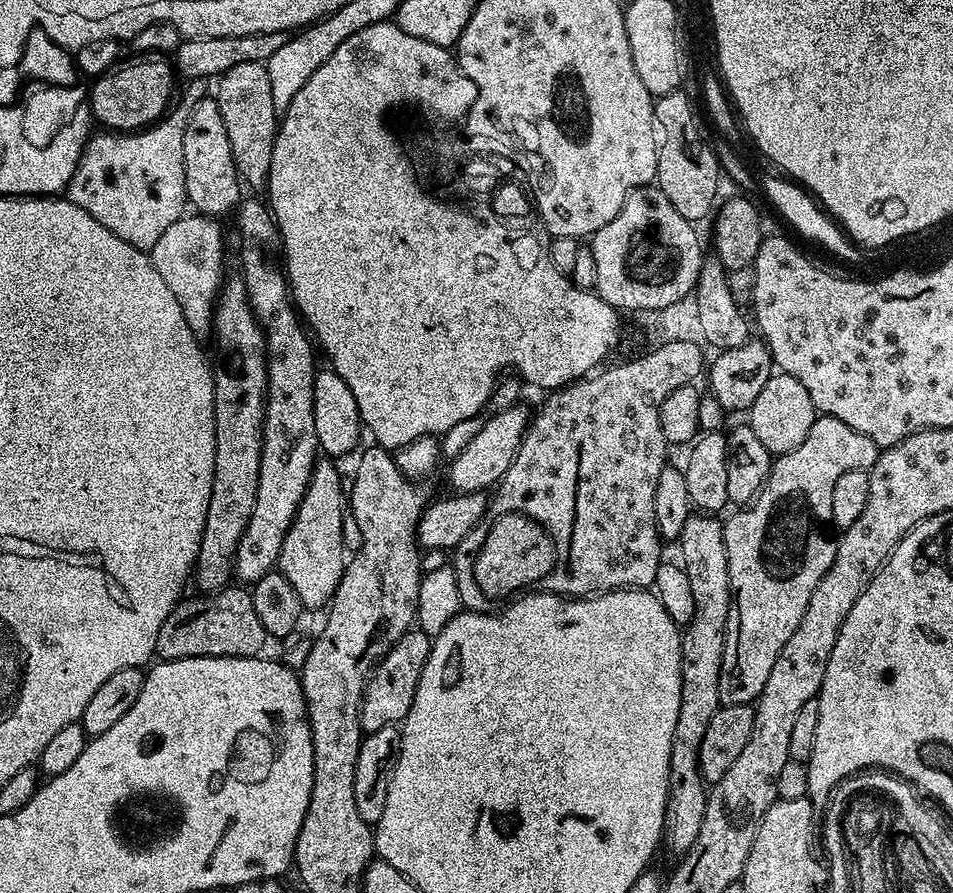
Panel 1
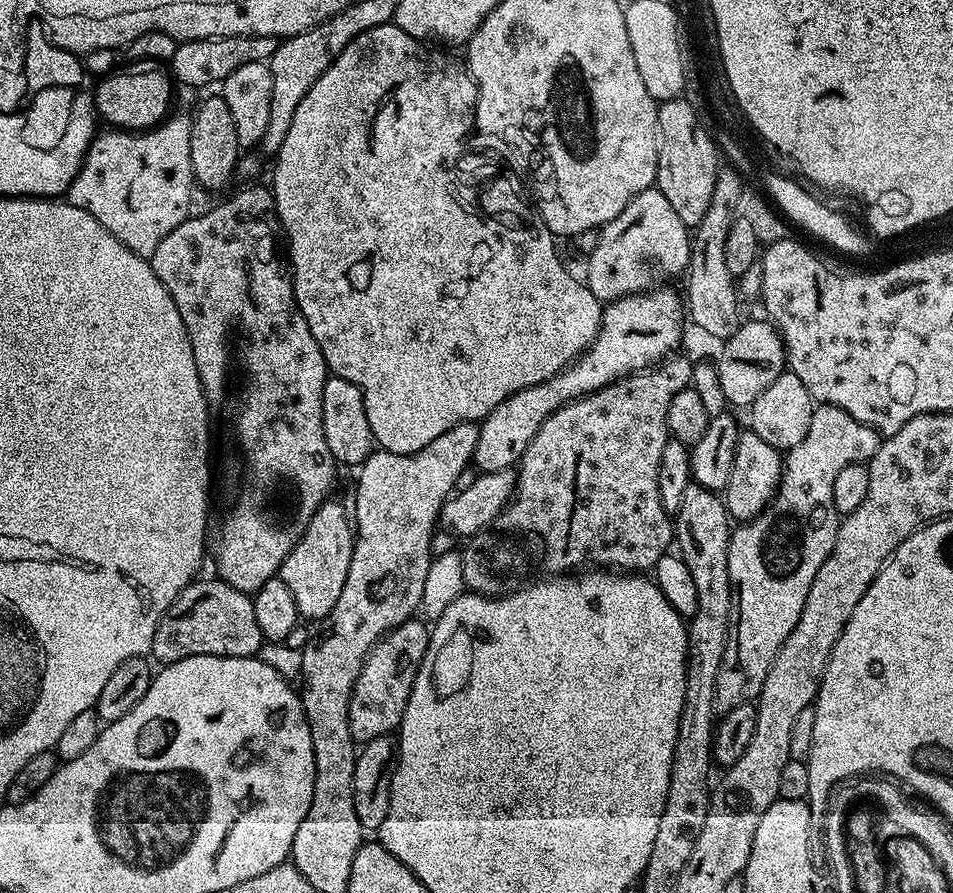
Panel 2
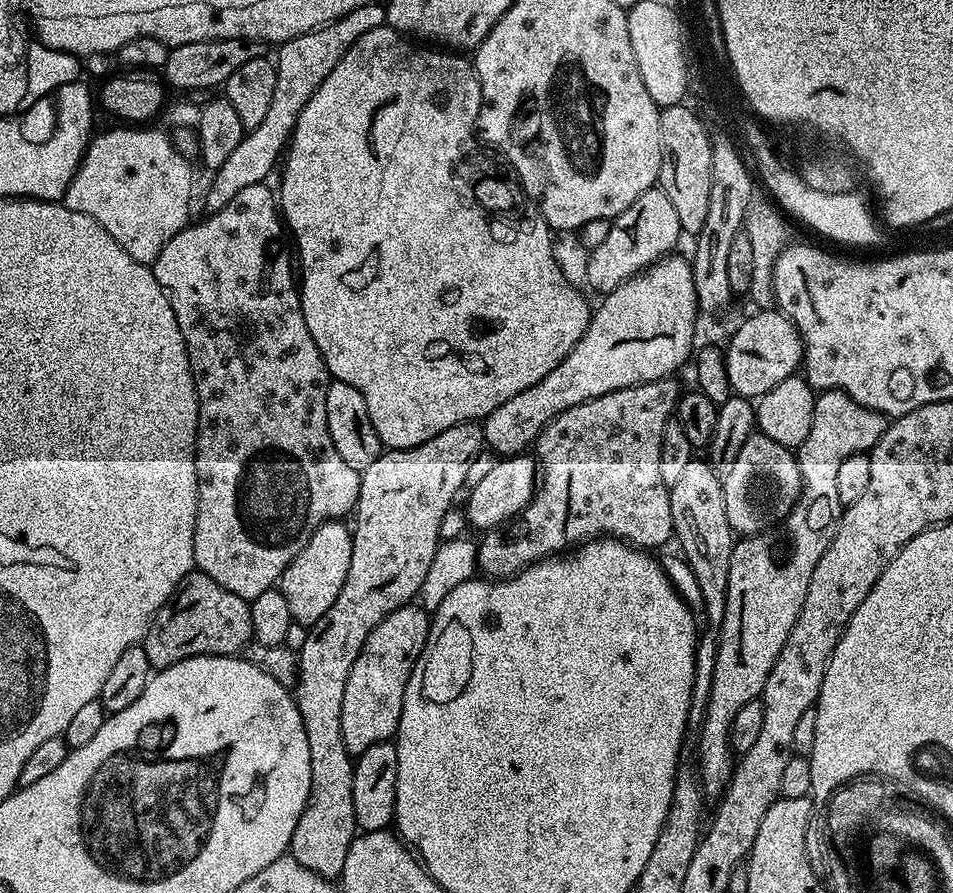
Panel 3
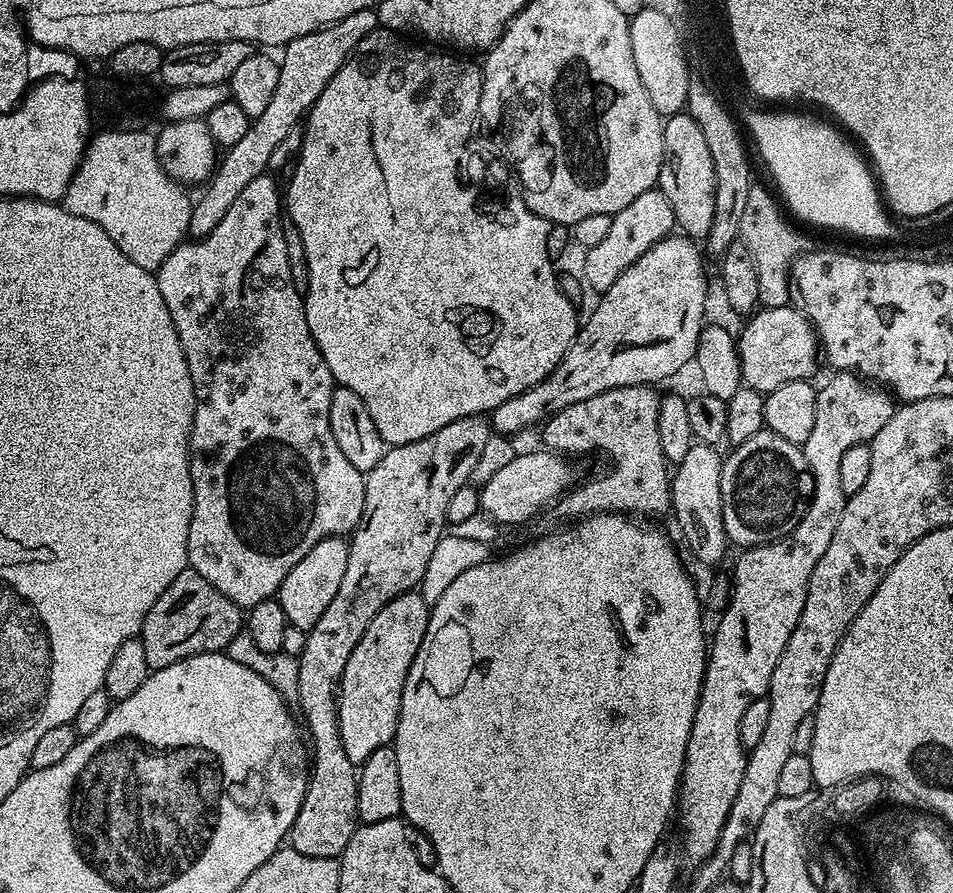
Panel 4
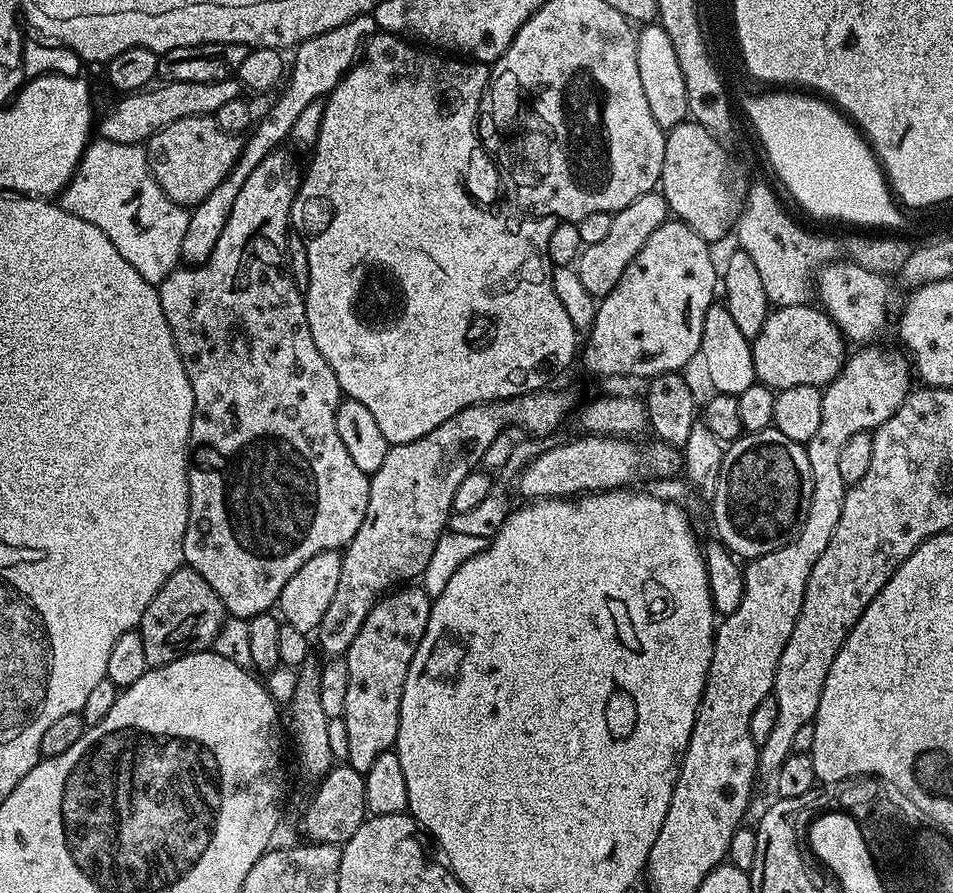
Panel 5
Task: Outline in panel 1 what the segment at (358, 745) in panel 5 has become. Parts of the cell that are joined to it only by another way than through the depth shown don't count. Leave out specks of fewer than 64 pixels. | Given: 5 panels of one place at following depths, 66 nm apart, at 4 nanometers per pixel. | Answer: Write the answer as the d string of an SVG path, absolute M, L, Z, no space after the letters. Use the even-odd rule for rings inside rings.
M410 630L394 642L394 646L380 659L364 688L364 700L360 703L360 726L365 733L382 730L382 726L399 725L414 702L414 690L418 678L422 678L422 666L432 649L433 637L419 630Z

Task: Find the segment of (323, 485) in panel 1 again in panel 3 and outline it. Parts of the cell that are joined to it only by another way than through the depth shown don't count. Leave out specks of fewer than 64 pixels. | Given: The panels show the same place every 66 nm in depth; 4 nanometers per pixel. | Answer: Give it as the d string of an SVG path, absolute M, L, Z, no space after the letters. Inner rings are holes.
M343 519L327 520L322 526L318 526L318 530L310 534L310 542L306 542L306 546L298 550L294 562L290 562L290 566L286 566L286 570L280 575L278 587L282 598L286 598L286 606L290 606L290 614L295 623L305 626L316 624L318 618L322 618L322 614L326 614L326 610L334 606L334 598L342 594L342 582L346 582L346 574L350 574L350 554L352 553L352 534L349 525L346 526L344 523Z

